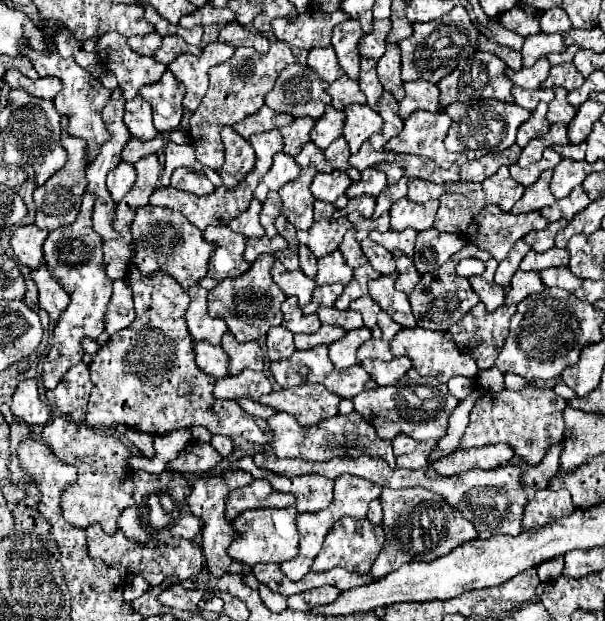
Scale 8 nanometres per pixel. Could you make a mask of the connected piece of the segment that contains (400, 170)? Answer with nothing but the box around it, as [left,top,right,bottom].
[376,155,460,185]

